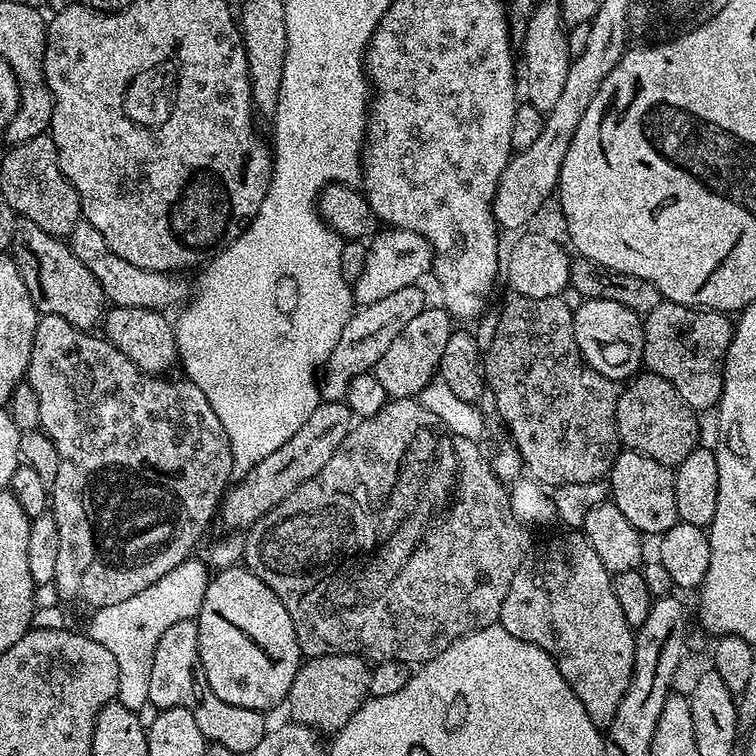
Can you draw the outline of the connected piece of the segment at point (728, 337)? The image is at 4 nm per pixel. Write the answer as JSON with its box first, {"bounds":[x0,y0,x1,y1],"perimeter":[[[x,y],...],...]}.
{"bounds":[643,302,733,409],"perimeter":[[[661,302],[643,322],[643,367],[669,380],[692,409],[715,409],[724,389],[724,359],[732,341],[733,321],[723,312]]]}

